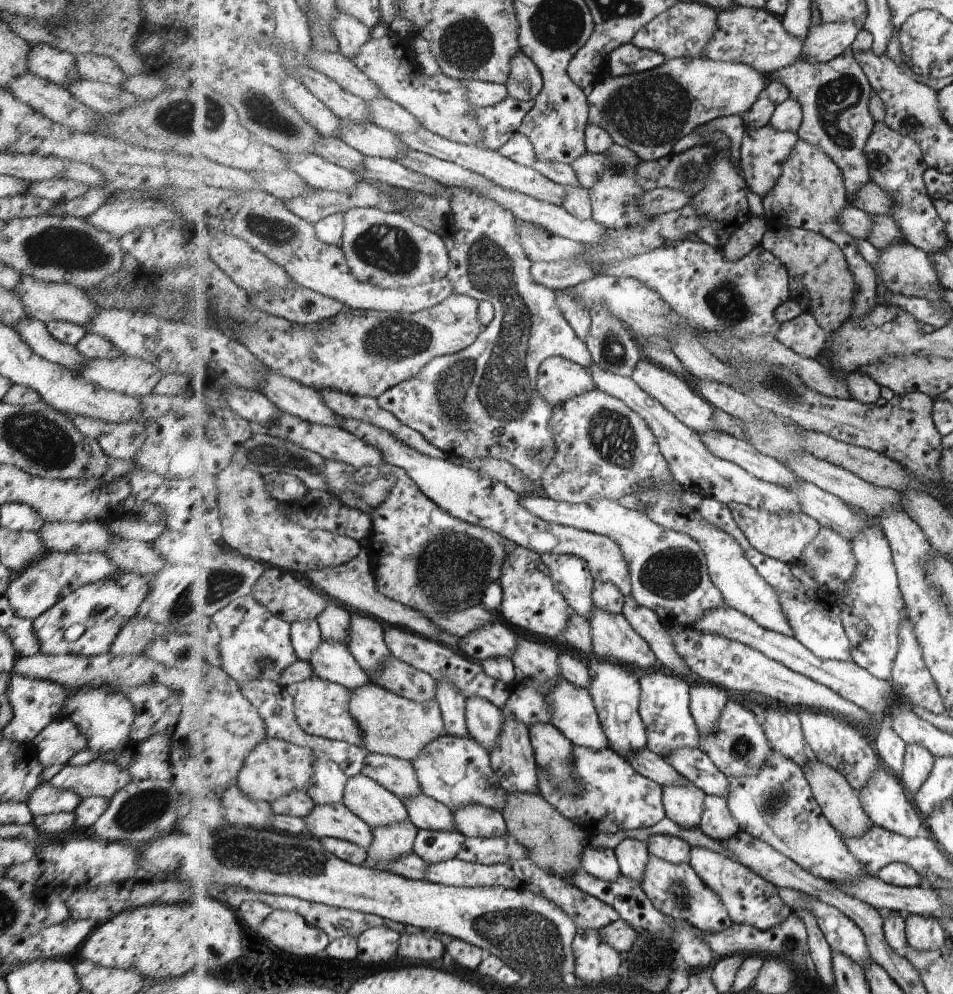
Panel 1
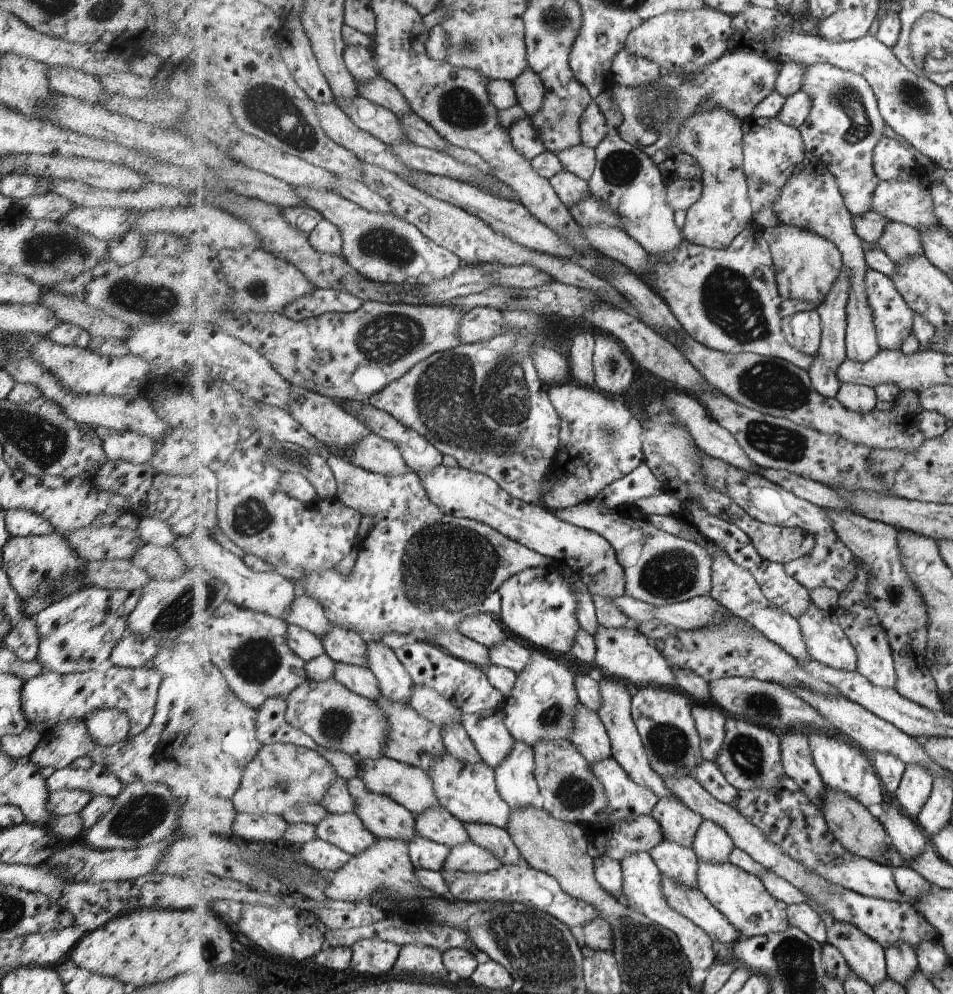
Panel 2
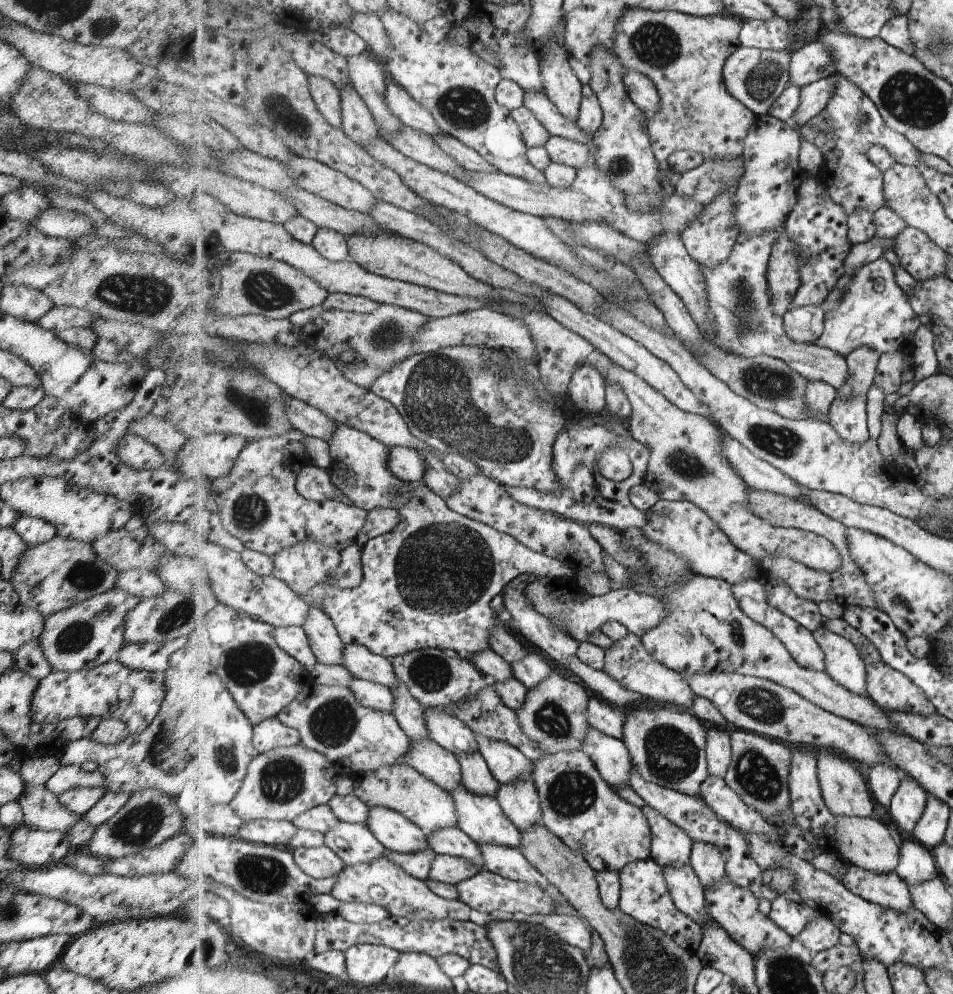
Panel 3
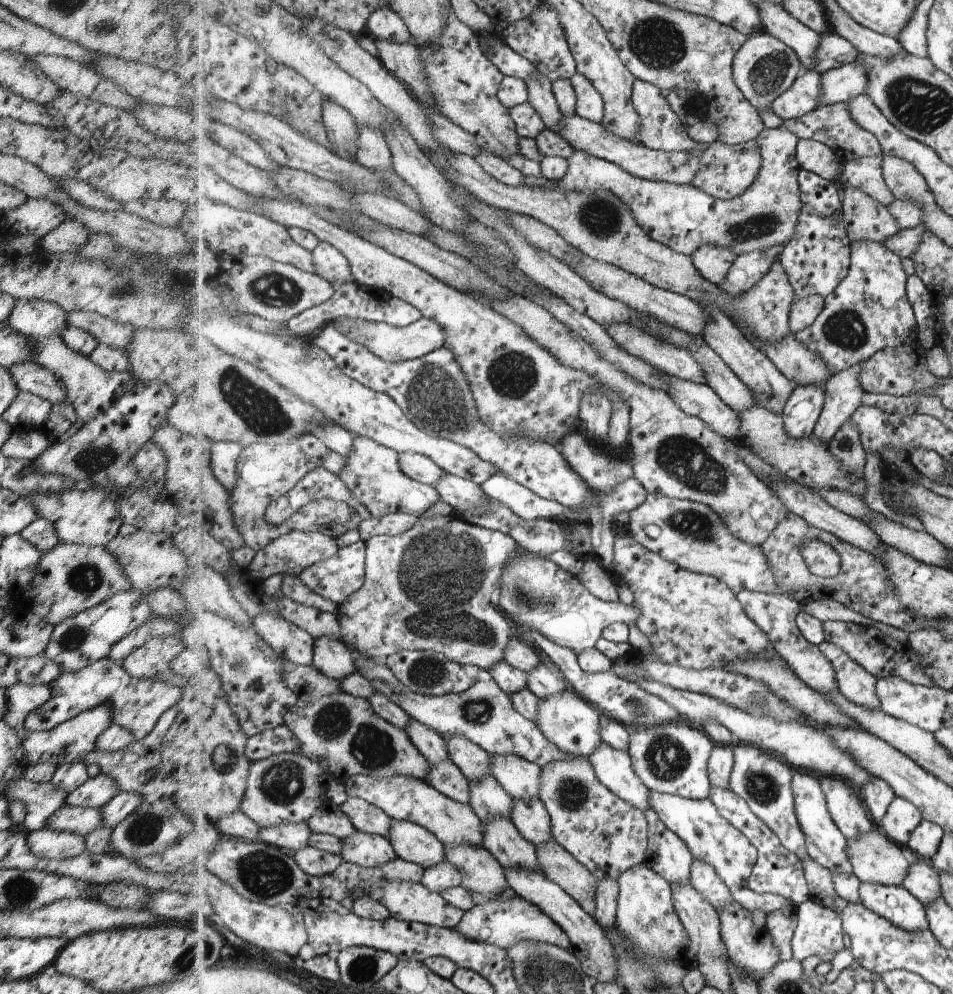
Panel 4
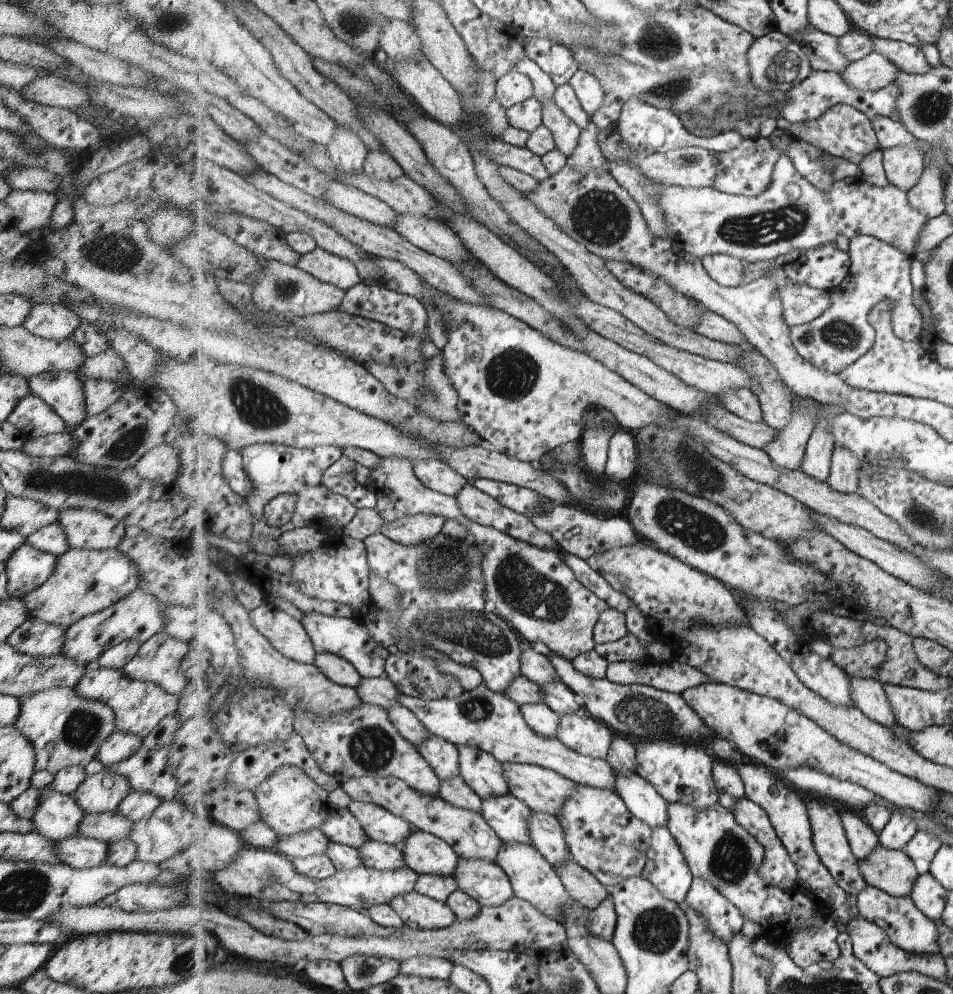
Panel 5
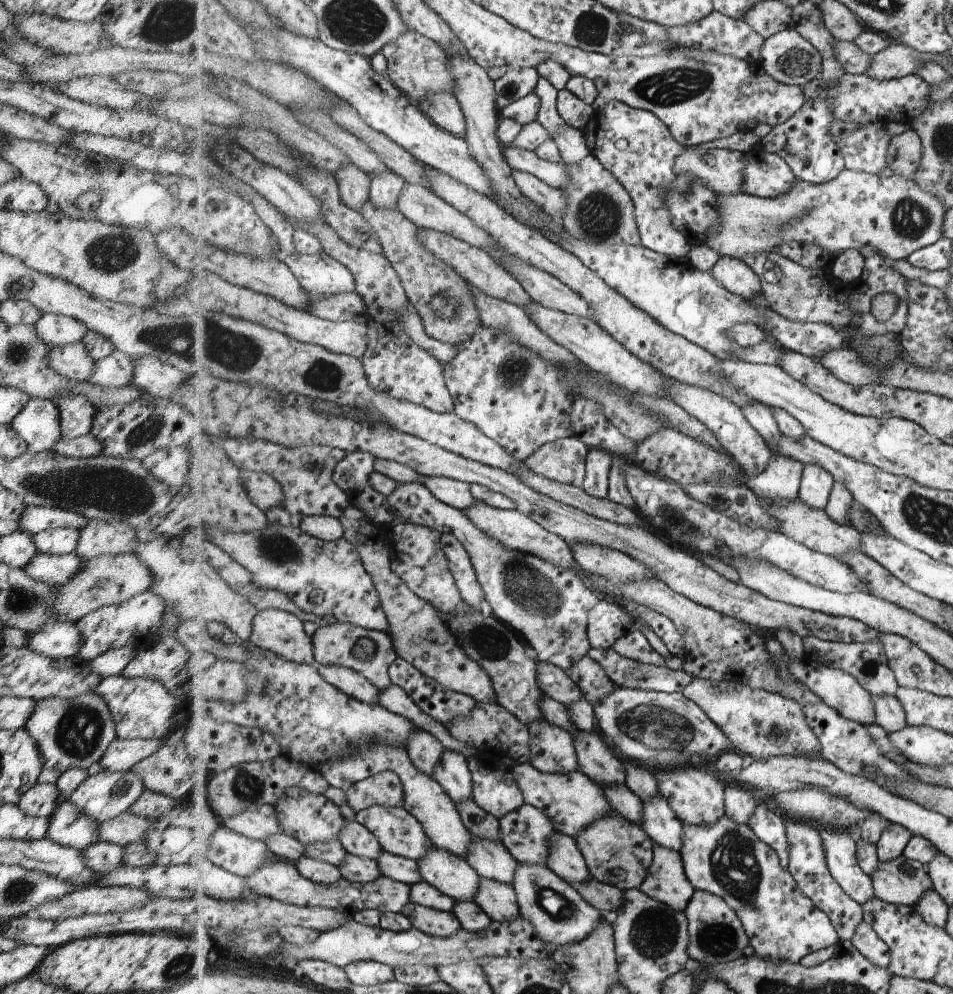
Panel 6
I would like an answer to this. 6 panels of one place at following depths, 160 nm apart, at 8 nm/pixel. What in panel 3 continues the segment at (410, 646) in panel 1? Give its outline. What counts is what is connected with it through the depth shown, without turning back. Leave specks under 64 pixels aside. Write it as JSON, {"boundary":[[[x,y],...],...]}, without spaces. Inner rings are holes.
{"boundary":[[[424,648],[414,650],[406,655],[396,656],[392,659],[392,663],[398,680],[408,684],[412,695],[425,708],[447,707],[470,696],[477,697],[483,689],[488,687],[485,674],[481,674],[473,664],[463,662],[461,658],[445,656],[443,649]]]}

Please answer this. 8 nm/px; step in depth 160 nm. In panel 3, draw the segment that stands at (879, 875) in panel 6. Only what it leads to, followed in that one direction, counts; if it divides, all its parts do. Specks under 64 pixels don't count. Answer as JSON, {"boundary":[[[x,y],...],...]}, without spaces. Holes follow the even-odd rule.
{"boundary":[[[846,817],[838,818],[836,822],[836,833],[834,834],[835,853],[843,862],[853,863],[858,867],[875,871],[878,873],[888,873],[895,871],[900,861],[901,847],[893,840],[893,834],[889,832],[886,823],[875,818]]]}

